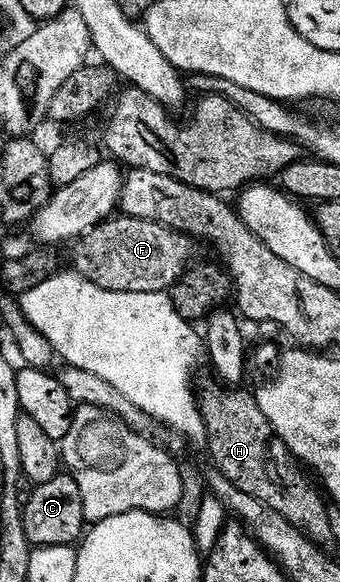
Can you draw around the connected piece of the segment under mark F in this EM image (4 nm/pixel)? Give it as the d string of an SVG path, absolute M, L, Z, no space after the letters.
M120 213L87 230L73 246L73 270L108 290L150 293L165 292L187 272L195 242L158 221L136 219Z

